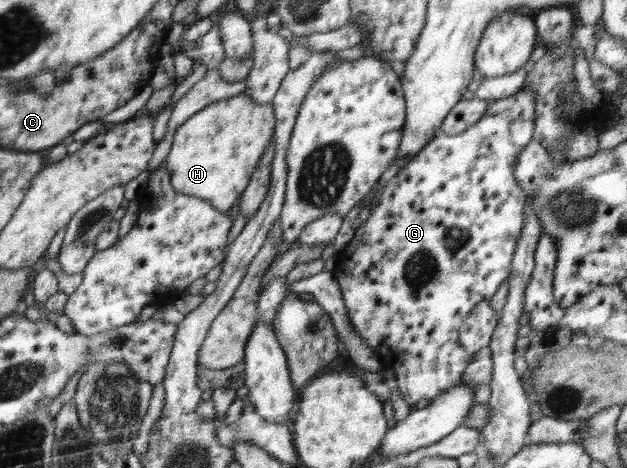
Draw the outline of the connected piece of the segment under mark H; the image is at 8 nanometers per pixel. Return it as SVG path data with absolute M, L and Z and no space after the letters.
M244 94L214 102L202 108L200 112L196 112L194 116L190 116L186 122L183 122L174 134L173 143L164 164L165 169L170 173L172 188L182 194L202 198L224 213L241 198L262 153L266 151L266 145L273 136L274 130L275 114L272 103L258 104Z

